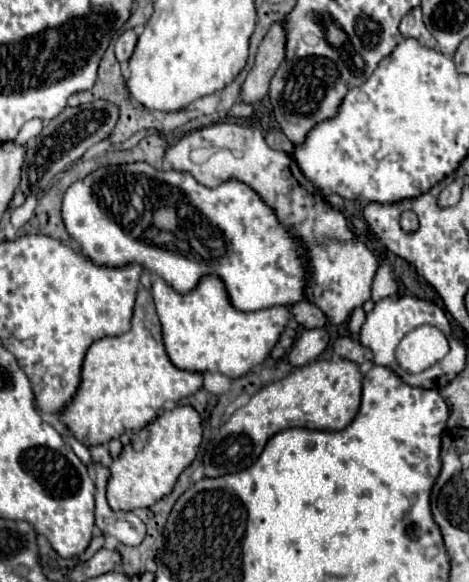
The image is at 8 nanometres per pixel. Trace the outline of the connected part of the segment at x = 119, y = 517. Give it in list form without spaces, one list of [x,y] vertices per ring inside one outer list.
[[[96,463],[92,467],[94,467],[94,477],[96,477],[96,493],[94,493],[94,497],[96,497],[96,511],[94,511],[96,527],[104,535],[112,535],[124,545],[138,545],[144,539],[146,525],[134,513],[110,509],[110,505],[104,497],[104,487],[108,481],[108,469],[104,469],[102,465],[96,465]]]

